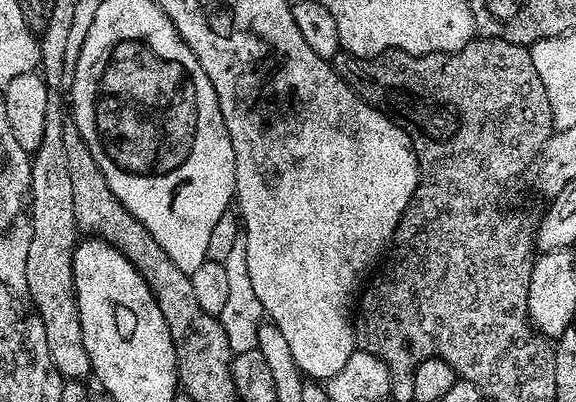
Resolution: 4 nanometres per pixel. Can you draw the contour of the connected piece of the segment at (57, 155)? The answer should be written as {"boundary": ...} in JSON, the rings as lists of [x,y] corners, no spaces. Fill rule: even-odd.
{"boundary":[[[57,96],[48,99],[47,118],[44,119],[44,139],[32,155],[30,163],[30,196],[28,198],[28,263],[24,267],[26,293],[33,312],[44,323],[48,338],[48,355],[66,379],[86,379],[91,376],[90,360],[80,331],[78,293],[74,290],[74,249],[80,240],[76,211],[72,204],[72,183],[68,172],[68,158],[64,147],[64,105]]]}

